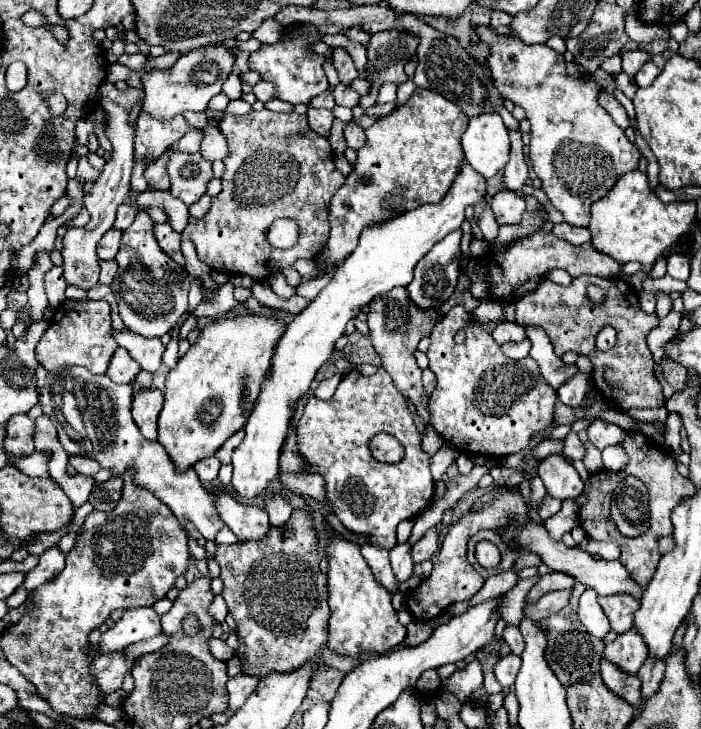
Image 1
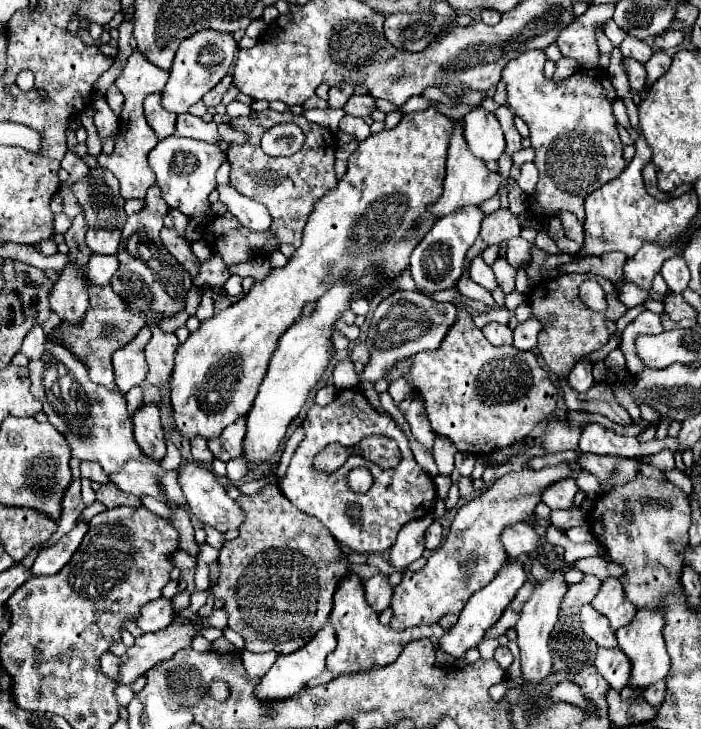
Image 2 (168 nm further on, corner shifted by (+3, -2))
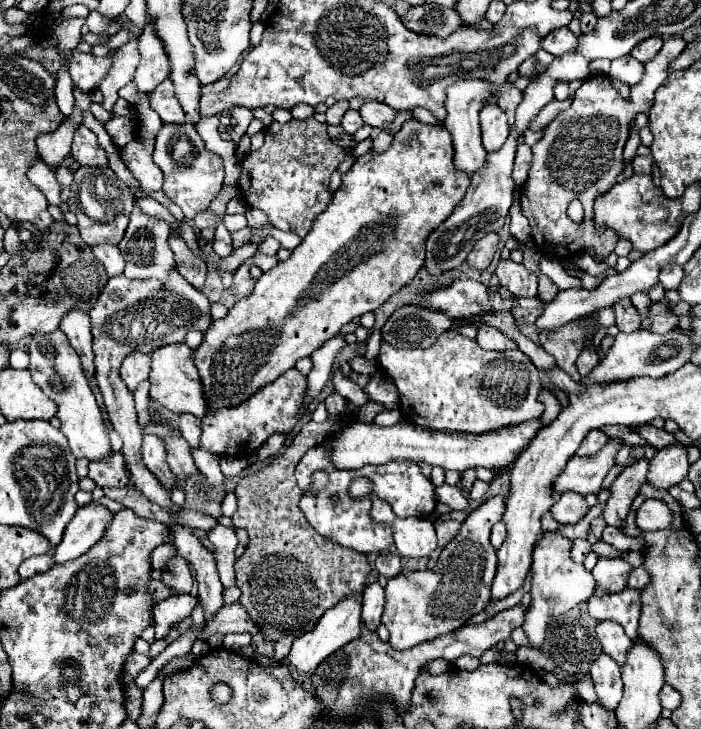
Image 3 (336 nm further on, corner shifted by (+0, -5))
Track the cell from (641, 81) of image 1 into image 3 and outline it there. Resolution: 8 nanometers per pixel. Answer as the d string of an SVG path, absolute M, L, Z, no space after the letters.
M627 55L627 57L619 57L611 61L611 73L613 77L625 81L627 85L635 85L641 81L643 77L643 63L639 63L635 57Z

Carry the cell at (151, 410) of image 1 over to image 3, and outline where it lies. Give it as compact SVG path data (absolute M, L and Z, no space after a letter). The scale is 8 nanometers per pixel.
M153 437L149 443L143 443L141 457L147 469L159 479L159 483L163 483L163 487L171 491L175 487L175 475L171 475L171 469L167 467L167 461L165 461L167 453L165 453L165 445L161 443L161 439Z

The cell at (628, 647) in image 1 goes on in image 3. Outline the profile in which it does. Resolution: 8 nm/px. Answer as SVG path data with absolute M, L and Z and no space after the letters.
M603 653L603 655L599 655L597 661L591 663L589 675L593 677L593 683L595 683L597 703L603 709L613 711L621 699L621 693L623 693L619 665L609 655Z

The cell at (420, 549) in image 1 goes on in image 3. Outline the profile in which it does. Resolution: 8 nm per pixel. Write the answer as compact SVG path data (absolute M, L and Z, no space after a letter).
M445 519L445 521L437 521L435 523L435 531L437 531L437 539L439 539L439 547L445 547L451 539L455 539L455 535L459 533L461 523L453 521L453 519Z

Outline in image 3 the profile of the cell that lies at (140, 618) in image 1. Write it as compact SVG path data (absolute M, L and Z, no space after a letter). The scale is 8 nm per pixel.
M177 595L157 603L153 609L157 639L163 639L173 623L191 617L191 611L195 605L197 605L197 597L193 595Z

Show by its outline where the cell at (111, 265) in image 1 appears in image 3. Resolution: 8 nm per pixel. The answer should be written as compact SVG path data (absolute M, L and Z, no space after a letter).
M99 243L99 245L93 247L93 255L105 265L109 277L123 273L125 259L123 259L123 255L121 255L117 245L113 245L113 243Z

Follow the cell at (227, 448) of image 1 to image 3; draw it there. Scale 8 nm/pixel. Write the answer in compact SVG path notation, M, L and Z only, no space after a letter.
M297 369L285 371L275 383L267 383L261 387L247 403L239 407L227 407L219 411L211 411L203 421L201 433L201 447L225 457L225 455L253 455L273 433L289 435L301 419L301 409L307 395L307 377L301 375Z

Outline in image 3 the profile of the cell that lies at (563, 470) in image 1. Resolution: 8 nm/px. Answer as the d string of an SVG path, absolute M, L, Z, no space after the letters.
M567 491L563 493L555 505L551 507L551 513L555 517L555 521L559 525L573 525L573 523L579 523L585 515L587 515L587 503L583 499L583 495L579 493L573 493L573 491Z

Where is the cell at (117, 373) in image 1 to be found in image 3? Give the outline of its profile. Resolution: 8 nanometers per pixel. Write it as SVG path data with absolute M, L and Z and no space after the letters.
M135 351L125 357L125 361L121 365L121 379L125 381L129 391L135 391L135 387L149 377L149 371L151 371L149 355Z

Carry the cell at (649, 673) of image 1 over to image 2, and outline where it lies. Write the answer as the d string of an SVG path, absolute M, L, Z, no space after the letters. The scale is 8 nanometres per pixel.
M660 680L660 682L644 688L644 698L646 698L648 704L658 708L662 704L662 700L664 700L664 692L666 692L666 686L664 686L664 680Z

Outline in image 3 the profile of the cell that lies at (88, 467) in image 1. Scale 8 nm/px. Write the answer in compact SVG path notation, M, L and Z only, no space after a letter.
M113 453L111 459L89 463L89 477L99 487L127 487L129 473L125 469L123 453Z

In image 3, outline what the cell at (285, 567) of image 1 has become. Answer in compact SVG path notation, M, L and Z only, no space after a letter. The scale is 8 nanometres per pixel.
M329 417L325 423L309 421L299 429L283 455L259 471L245 473L235 487L239 509L231 519L235 527L249 531L249 545L235 561L237 587L241 589L239 603L269 641L291 633L299 637L303 635L303 627L305 631L313 629L319 617L337 601L347 595L359 595L371 571L367 555L319 535L299 509L301 489L295 483L295 467L307 449L319 445L339 427L339 417Z

